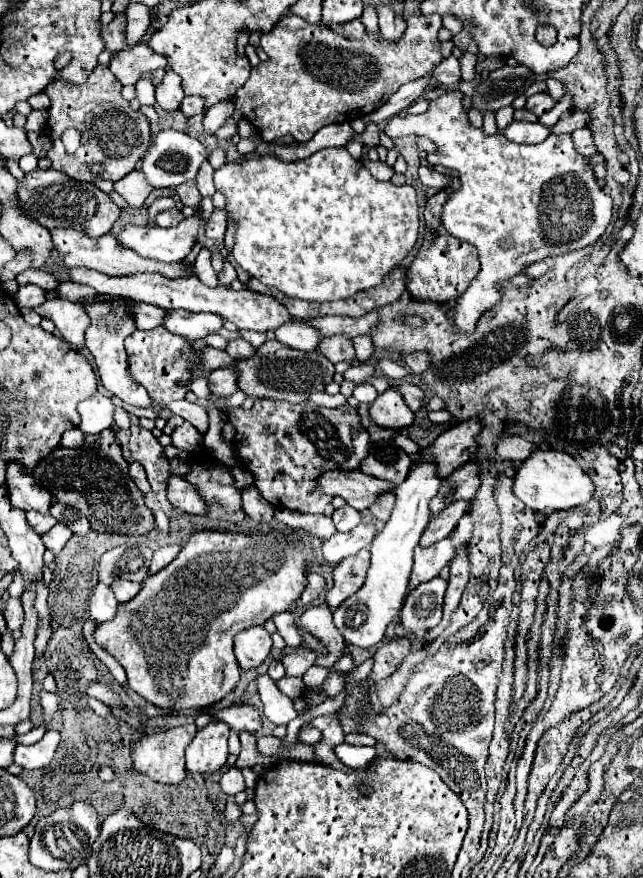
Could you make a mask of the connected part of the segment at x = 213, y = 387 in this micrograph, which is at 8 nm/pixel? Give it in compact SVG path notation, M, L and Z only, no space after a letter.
M222 367L216 369L208 375L208 387L210 393L216 397L228 397L238 391L238 381L236 381L236 369L234 367Z

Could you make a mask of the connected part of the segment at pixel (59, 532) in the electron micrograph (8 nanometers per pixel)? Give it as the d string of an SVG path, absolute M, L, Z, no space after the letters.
M56 523L50 531L46 531L42 535L42 541L44 541L46 549L50 549L54 555L58 555L70 537L72 537L72 531L66 525Z

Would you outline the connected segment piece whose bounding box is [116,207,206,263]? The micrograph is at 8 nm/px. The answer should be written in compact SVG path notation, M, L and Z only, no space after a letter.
M202 207L192 215L180 221L176 227L122 227L120 235L116 237L126 247L134 249L138 255L148 259L158 259L162 263L176 263L190 255L192 247L198 241L200 229L206 225L202 217Z

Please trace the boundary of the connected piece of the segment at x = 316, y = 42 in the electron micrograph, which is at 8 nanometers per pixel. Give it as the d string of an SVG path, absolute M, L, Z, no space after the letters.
M286 15L272 27L272 31L262 33L260 45L266 51L268 61L262 61L252 69L250 79L236 91L234 105L268 143L284 135L292 135L300 143L310 141L310 137L320 127L364 117L382 107L392 97L392 93L398 91L400 85L430 75L430 71L442 61L442 55L438 51L440 41L436 39L436 33L442 27L442 17L414 15L406 23L408 27L402 35L402 41L390 45L388 41L382 41L382 37L376 39L368 33L362 41L350 41L322 23L312 25L302 17Z

